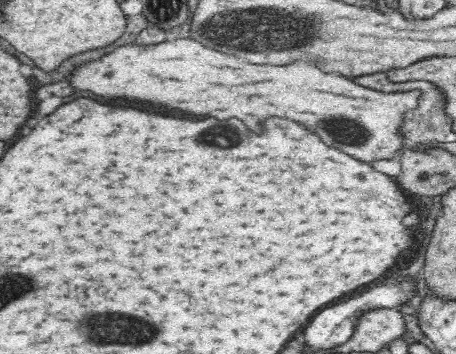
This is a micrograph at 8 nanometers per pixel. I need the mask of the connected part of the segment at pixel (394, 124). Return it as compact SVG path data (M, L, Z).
M177 39L177 41L165 41L159 45L149 47L137 47L137 45L123 45L115 49L113 53L101 57L99 61L81 65L69 81L77 91L93 91L103 97L127 97L137 101L147 101L151 105L163 105L169 109L179 109L187 113L197 115L211 115L217 119L241 119L249 129L261 131L261 123L269 117L285 117L293 119L305 125L311 125L327 145L335 145L337 149L343 149L345 153L351 153L351 157L359 157L361 161L381 161L402 155L407 140L401 134L401 123L407 111L417 109L417 99L421 97L421 91L409 91L409 93L383 93L373 91L363 85L353 83L347 77L323 73L315 65L253 65L247 61L241 61L239 57L225 55L213 49L207 49L205 45L193 41L193 39Z

